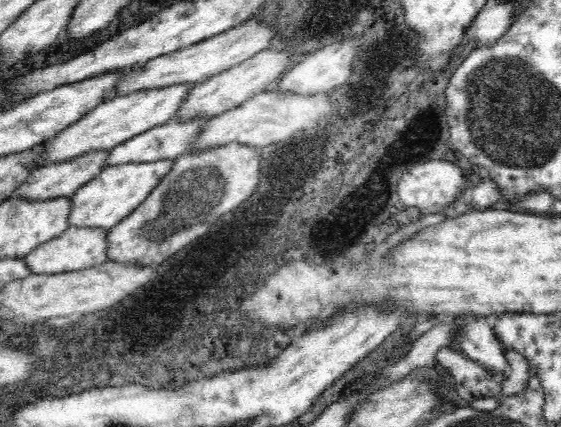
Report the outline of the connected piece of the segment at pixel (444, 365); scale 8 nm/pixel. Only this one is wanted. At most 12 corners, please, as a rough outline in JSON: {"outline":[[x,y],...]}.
{"outline":[[455,347],[434,358],[468,404],[500,398],[510,369],[492,374]]}

